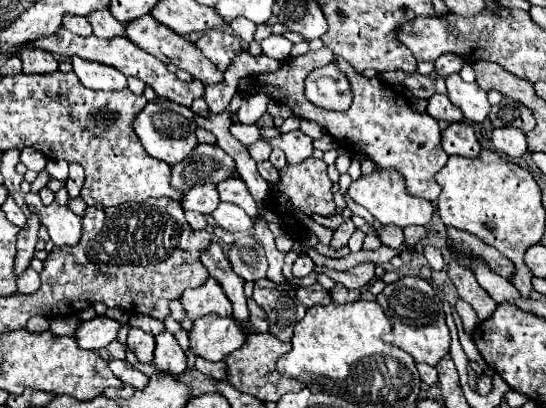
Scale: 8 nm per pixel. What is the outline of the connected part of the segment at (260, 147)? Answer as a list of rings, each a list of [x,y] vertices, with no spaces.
[[[257,140],[255,144],[251,144],[249,146],[249,154],[251,154],[251,158],[259,164],[259,162],[265,162],[265,160],[269,160],[269,154],[271,154],[271,146],[265,142],[265,140]]]

